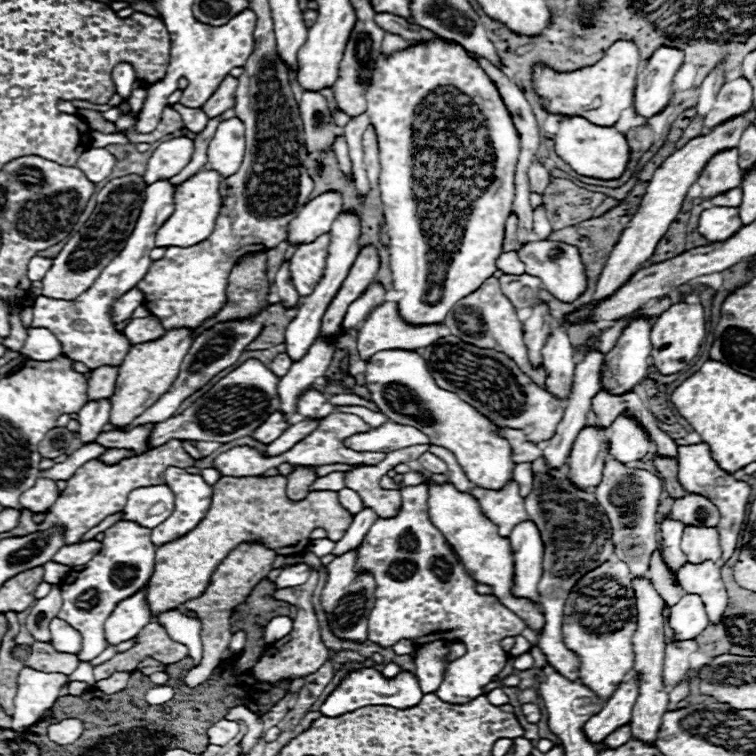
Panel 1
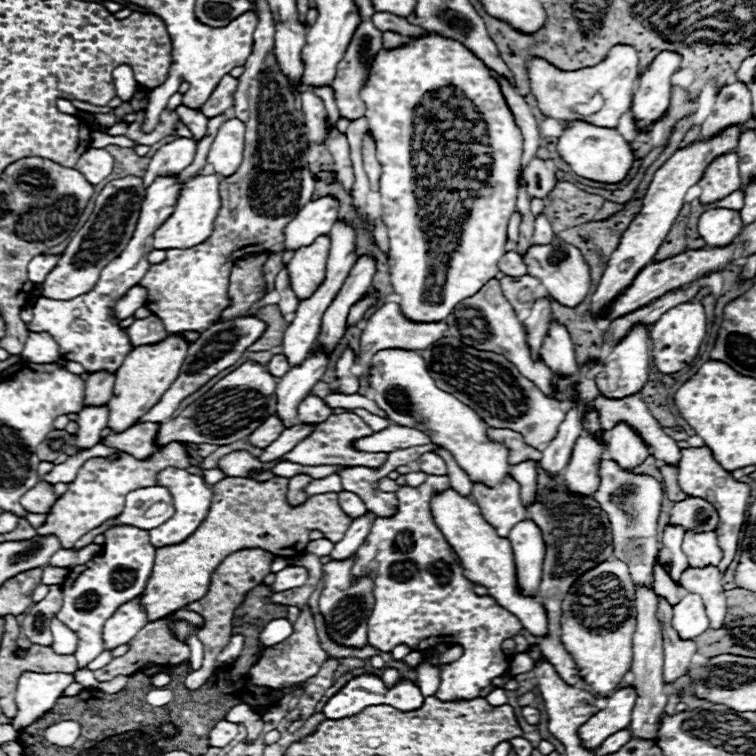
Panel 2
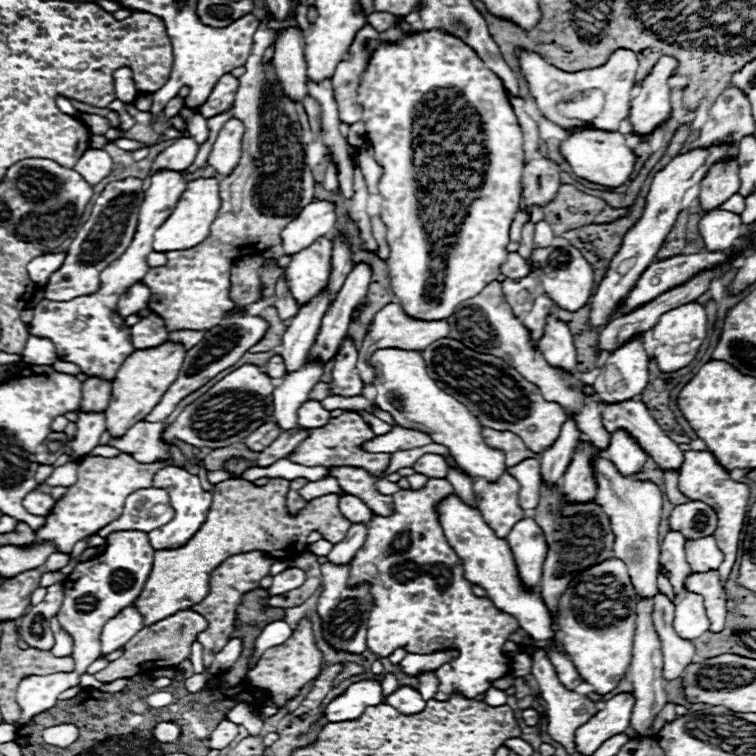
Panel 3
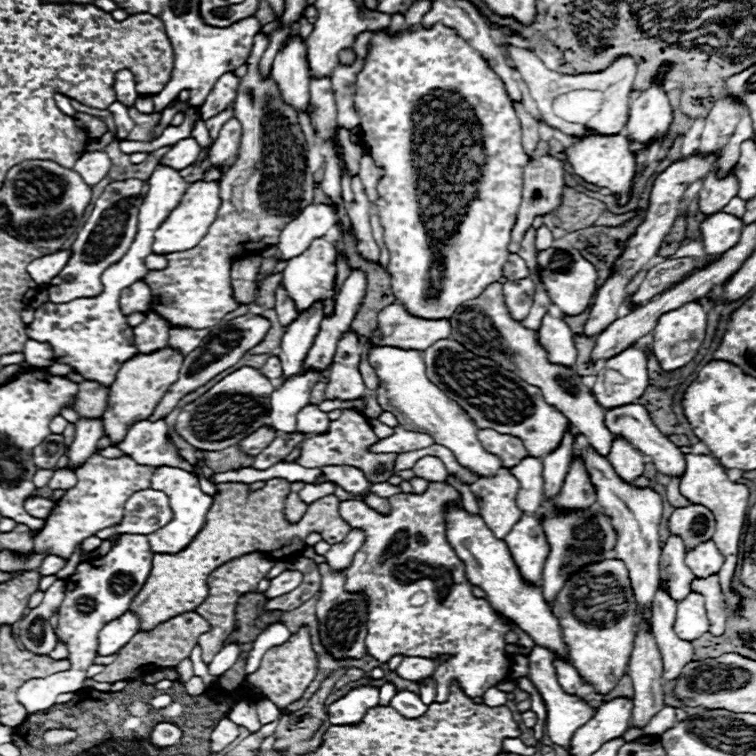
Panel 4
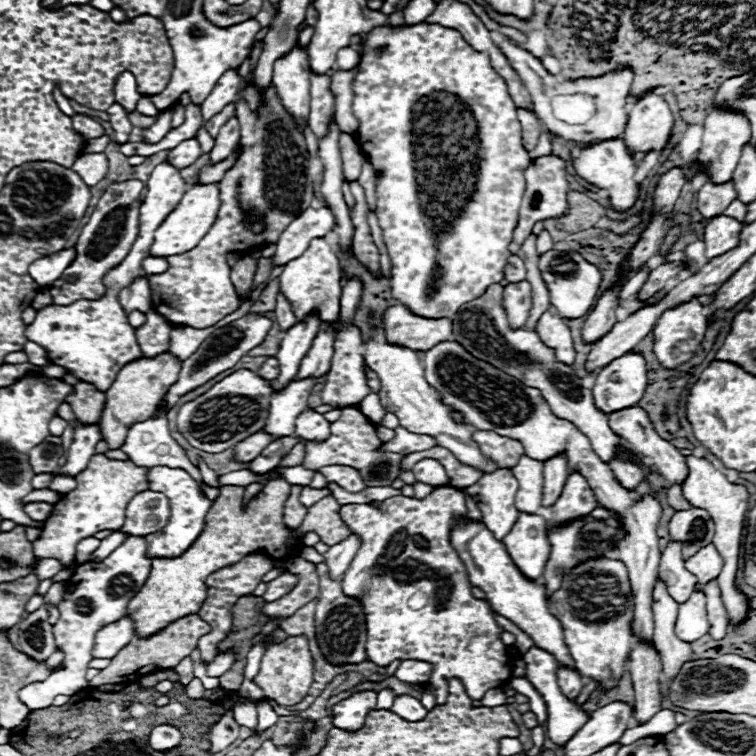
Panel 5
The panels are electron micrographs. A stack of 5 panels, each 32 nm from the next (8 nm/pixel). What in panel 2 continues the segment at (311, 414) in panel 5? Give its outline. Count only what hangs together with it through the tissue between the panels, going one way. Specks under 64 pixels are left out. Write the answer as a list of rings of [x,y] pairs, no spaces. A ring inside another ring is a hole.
[[[308,394],[298,406],[300,422],[318,424],[318,422],[324,422],[330,414],[332,414],[332,408],[326,406],[324,398],[318,398],[318,396],[312,396],[312,394]]]

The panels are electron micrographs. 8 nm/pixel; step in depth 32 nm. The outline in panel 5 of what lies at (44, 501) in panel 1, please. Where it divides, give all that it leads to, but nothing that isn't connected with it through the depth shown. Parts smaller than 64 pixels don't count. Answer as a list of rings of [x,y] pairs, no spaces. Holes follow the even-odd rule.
[[[28,502],[26,506],[24,506],[24,512],[32,518],[32,520],[48,520],[48,516],[52,514],[52,504],[48,504],[48,502]]]

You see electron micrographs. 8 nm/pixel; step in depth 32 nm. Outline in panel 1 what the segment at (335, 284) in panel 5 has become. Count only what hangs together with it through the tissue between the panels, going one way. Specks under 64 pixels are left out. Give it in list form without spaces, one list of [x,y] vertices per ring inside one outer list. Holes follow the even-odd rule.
[[[324,234],[304,246],[300,244],[294,256],[290,258],[290,276],[300,296],[310,296],[316,284],[320,282],[326,268],[326,258],[330,254],[328,248],[330,234]]]

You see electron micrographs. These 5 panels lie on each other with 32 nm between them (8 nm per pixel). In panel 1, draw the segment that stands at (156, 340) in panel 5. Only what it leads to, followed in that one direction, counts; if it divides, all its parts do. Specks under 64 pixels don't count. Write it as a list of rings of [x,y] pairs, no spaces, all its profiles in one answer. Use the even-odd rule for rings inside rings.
[[[146,316],[146,318],[132,318],[122,332],[124,336],[128,336],[130,344],[140,344],[160,338],[166,330],[162,328],[160,320],[156,320],[154,316]]]

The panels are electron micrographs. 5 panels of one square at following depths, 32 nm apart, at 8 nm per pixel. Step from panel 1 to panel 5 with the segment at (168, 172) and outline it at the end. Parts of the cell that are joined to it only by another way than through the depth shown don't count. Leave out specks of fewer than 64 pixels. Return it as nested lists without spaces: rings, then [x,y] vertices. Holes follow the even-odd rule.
[[[190,138],[190,140],[180,142],[174,150],[170,150],[166,162],[180,170],[180,168],[186,168],[186,166],[194,164],[200,156],[202,156],[202,150],[200,150],[198,140],[196,138]]]

